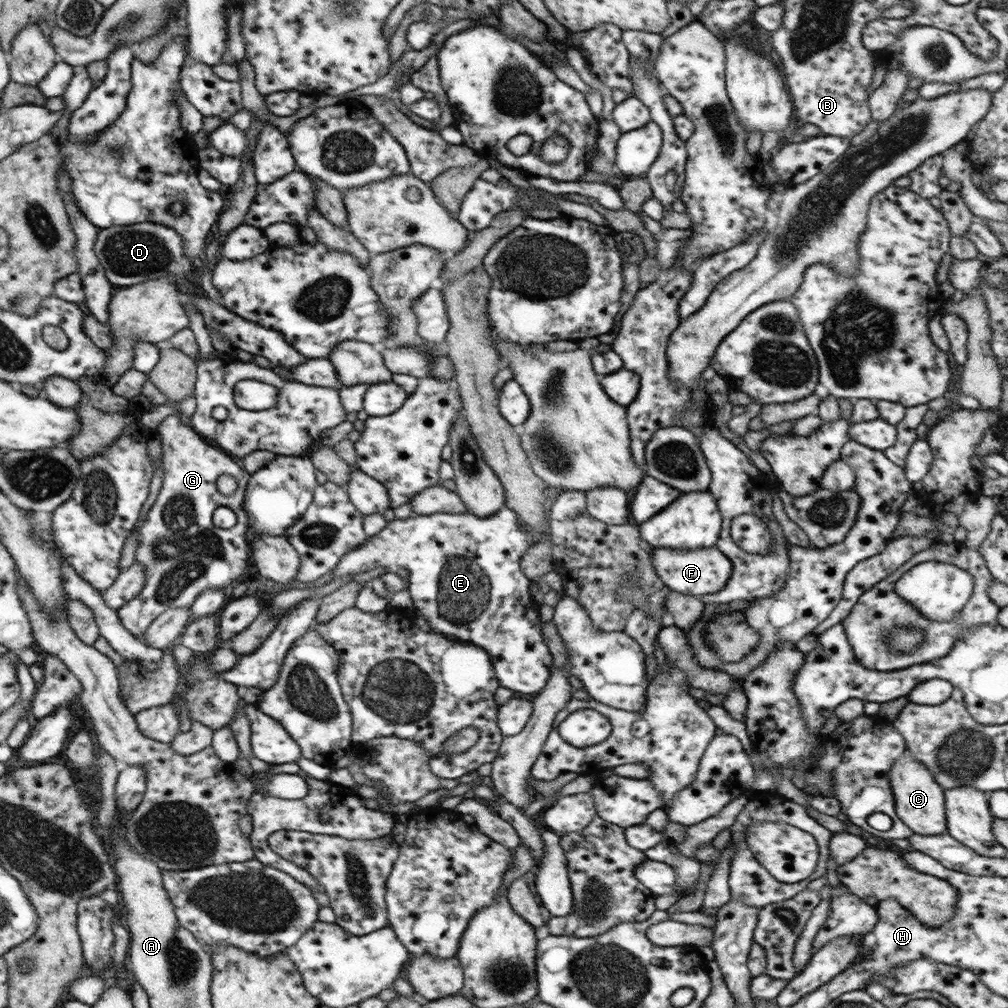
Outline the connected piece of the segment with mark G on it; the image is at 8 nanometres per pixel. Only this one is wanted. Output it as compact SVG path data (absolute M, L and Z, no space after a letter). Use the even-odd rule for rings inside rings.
M169 415L164 418L158 426L162 441L161 456L164 477L162 489L152 508L150 508L146 521L140 527L140 538L142 543L136 551L136 561L145 568L146 582L140 594L129 603L121 606L117 611L120 622L126 630L129 630L134 637L144 642L152 622L156 620L165 610L174 607L190 607L203 590L223 590L232 584L234 580L244 574L248 566L248 544L246 544L246 526L249 526L247 512L244 510L244 498L247 497L248 478L250 474L244 472L230 456L222 449L214 448L214 445L206 444L200 434L184 424L180 424L180 418ZM221 474L229 474L238 480L238 490L232 496L222 496L216 488L217 478ZM227 507L234 511L237 516L237 523L228 530L219 530L212 523L212 514L217 508Z

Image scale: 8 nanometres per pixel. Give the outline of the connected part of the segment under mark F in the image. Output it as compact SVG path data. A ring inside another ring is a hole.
M716 546L712 548L698 548L696 550L676 550L674 548L653 548L651 559L658 576L672 592L682 595L700 597L714 594L722 590L732 572L732 562L718 550Z

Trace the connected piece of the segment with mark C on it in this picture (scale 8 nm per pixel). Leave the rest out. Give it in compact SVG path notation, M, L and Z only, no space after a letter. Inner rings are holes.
M906 750L892 763L888 778L891 782L896 814L913 833L921 836L947 833L944 790L924 763L918 762L911 752Z

